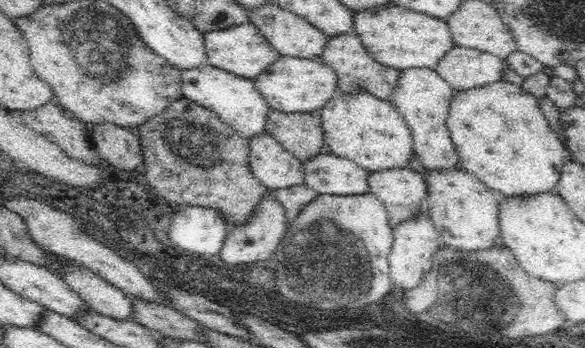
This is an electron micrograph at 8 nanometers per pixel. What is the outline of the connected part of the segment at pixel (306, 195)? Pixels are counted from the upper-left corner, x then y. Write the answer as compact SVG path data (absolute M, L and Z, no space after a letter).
M305 183L301 186L289 186L273 190L276 201L284 208L287 228L299 216L299 212L319 195L316 190L309 188Z

